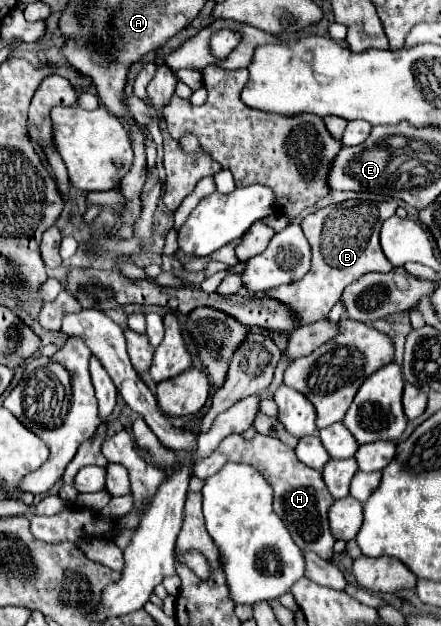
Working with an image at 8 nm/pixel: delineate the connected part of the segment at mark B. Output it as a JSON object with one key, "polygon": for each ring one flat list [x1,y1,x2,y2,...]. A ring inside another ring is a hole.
{"polygon":[[346,201,308,213,302,219,302,231,312,247,312,267,300,281,266,291,266,297,288,305,290,311,294,311,292,317,298,325,310,325,324,319,328,311,340,301,346,285,370,271,388,273,394,269,382,253,378,233,382,223,396,213,396,207,398,205,394,201]]}

